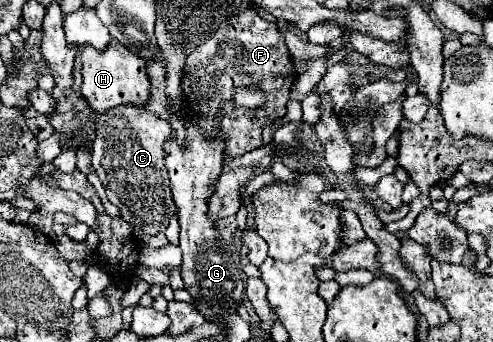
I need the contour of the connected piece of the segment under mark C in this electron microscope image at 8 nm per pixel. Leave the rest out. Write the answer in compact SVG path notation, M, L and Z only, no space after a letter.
M117 105L107 113L101 113L95 123L97 135L91 147L93 167L107 189L109 201L121 209L127 223L139 225L145 235L163 233L175 213L163 149L163 143L171 137L173 129L155 113L135 105Z

